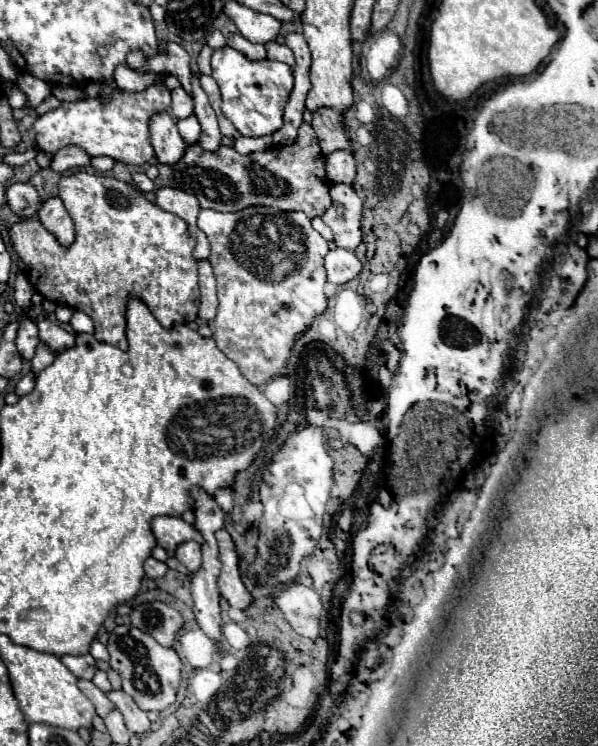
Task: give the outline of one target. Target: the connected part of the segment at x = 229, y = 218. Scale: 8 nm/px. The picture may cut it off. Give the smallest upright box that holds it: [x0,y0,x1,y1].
[198,206,328,386]

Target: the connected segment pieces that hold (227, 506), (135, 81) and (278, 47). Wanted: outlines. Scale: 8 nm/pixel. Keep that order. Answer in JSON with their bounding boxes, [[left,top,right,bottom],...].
[[216,490,234,514],[114,64,154,92],[264,42,294,66]]

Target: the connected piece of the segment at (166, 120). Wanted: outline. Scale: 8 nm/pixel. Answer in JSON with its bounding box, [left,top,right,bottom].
[150,112,186,166]

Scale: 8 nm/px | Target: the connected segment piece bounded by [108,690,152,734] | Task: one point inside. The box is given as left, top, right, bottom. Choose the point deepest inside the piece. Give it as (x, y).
(136, 721)

